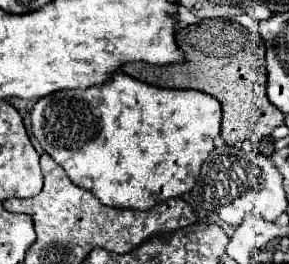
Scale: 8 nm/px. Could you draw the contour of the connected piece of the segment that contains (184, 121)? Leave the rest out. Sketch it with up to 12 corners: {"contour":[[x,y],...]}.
{"contour":[[124,72],[32,134],[102,204],[192,190],[222,106]]}

